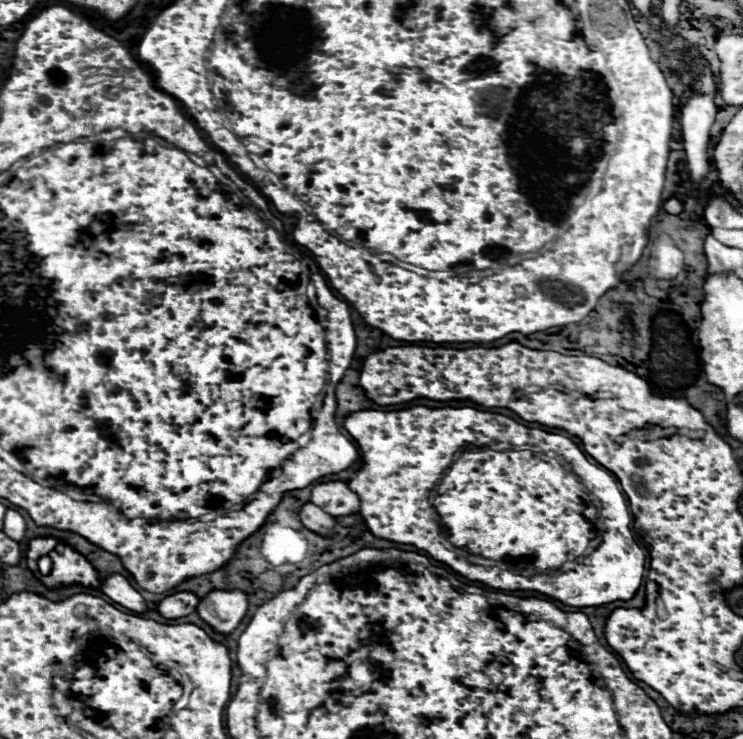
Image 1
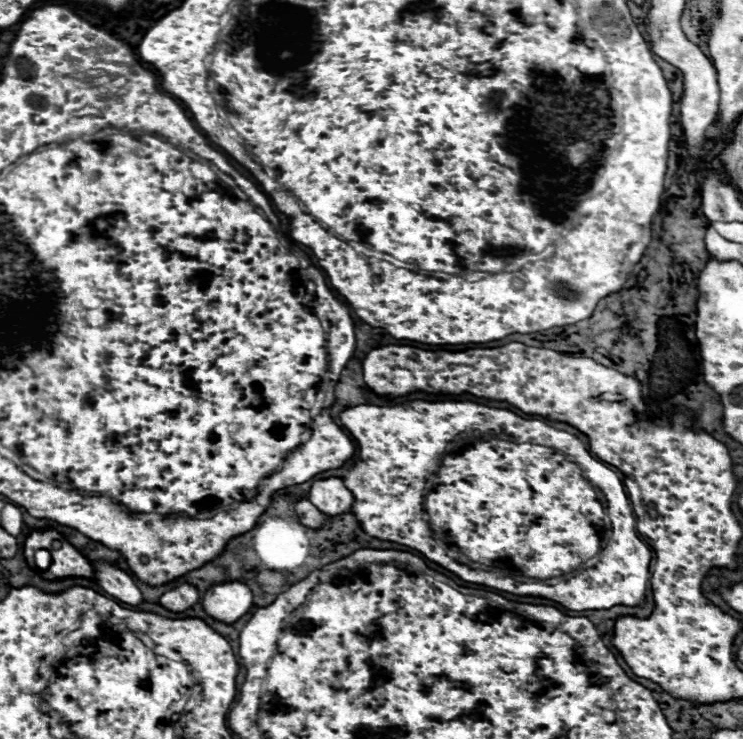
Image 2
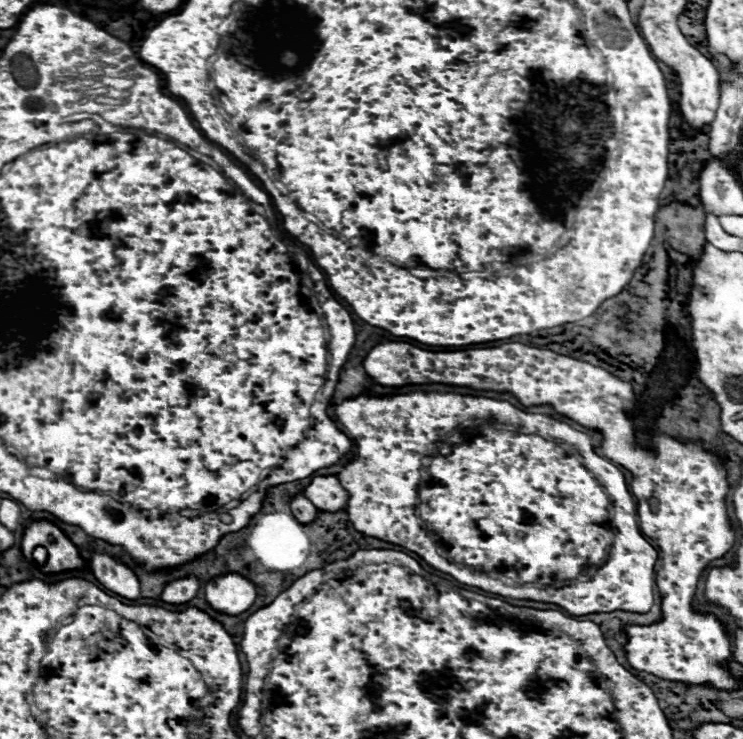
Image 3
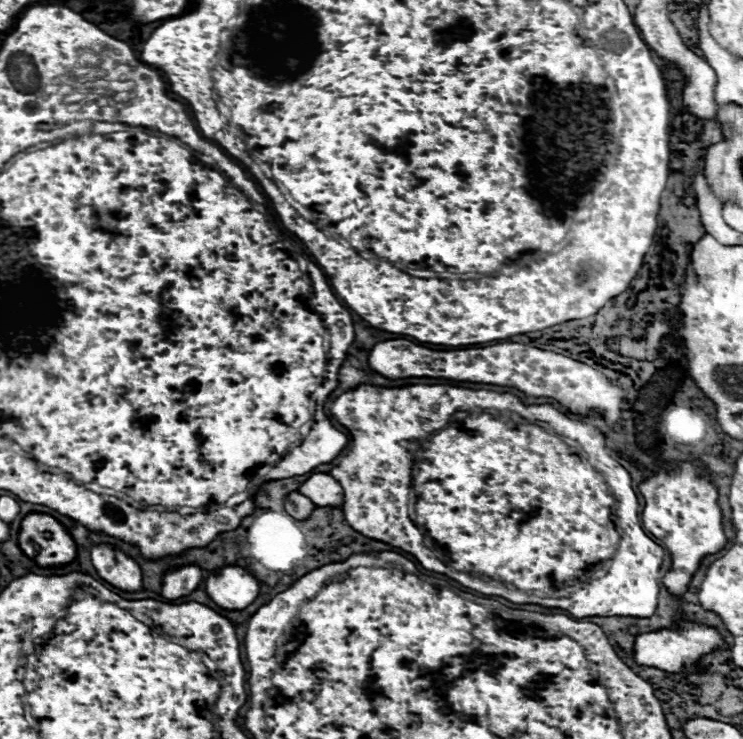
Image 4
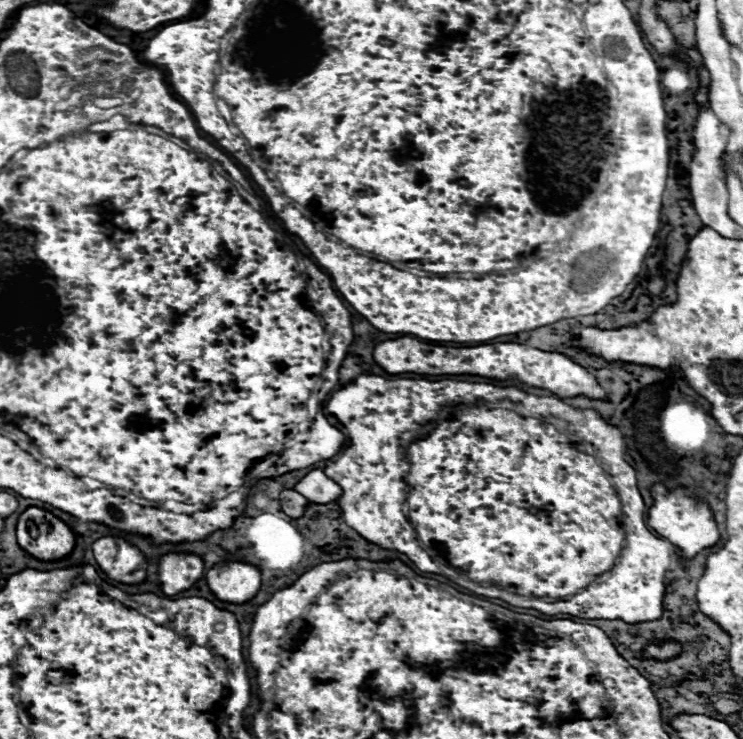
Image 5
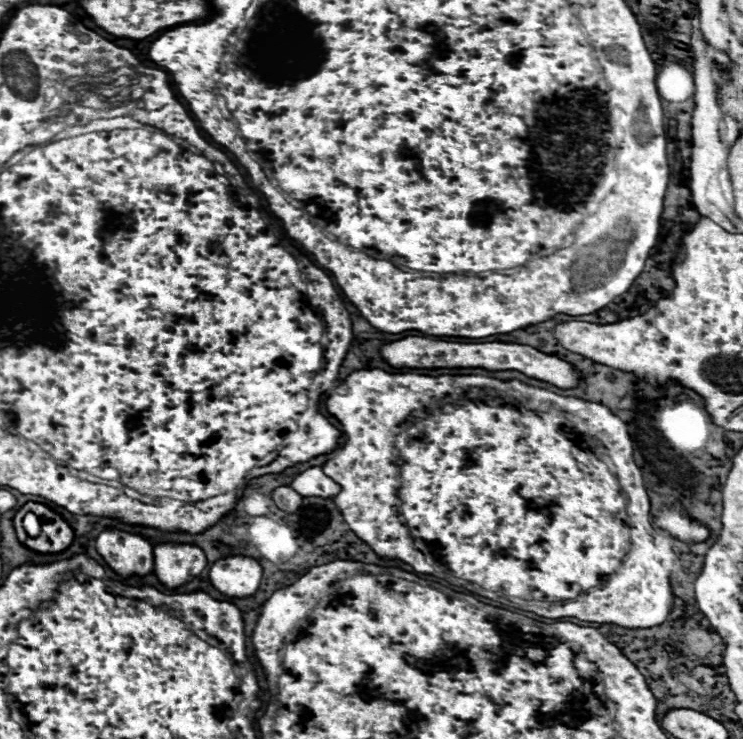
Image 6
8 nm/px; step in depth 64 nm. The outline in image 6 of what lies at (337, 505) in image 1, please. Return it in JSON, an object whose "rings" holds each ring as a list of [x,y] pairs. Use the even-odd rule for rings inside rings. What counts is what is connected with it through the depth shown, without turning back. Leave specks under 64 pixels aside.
{"rings":[[[312,466],[308,470],[304,470],[302,474],[298,474],[292,484],[290,484],[300,496],[324,496],[324,498],[332,498],[340,492],[340,486],[330,480],[322,468]]]}

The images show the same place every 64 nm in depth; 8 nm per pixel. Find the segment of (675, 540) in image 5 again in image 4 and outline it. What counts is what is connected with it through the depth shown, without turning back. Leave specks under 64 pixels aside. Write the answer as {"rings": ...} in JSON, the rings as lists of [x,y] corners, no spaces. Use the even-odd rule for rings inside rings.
{"rings":[[[694,462],[680,464],[670,472],[660,470],[656,476],[644,480],[638,488],[646,500],[642,526],[662,546],[666,546],[672,556],[672,570],[662,578],[662,582],[672,594],[680,594],[690,584],[698,562],[706,554],[716,554],[726,546],[726,536],[720,522],[722,514],[716,504],[718,490],[706,480],[706,476],[700,476],[700,468]]]}

